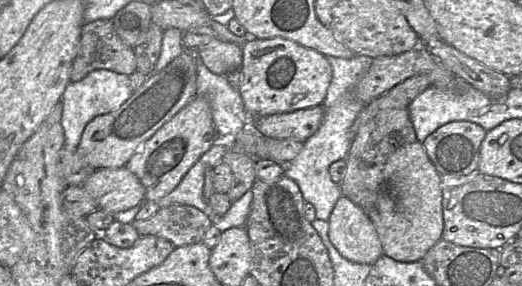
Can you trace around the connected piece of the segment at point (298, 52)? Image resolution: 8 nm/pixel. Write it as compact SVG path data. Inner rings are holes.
M251 38L241 46L241 84L239 93L247 115L247 125L257 119L279 113L322 105L332 80L332 68L326 56L285 38Z

